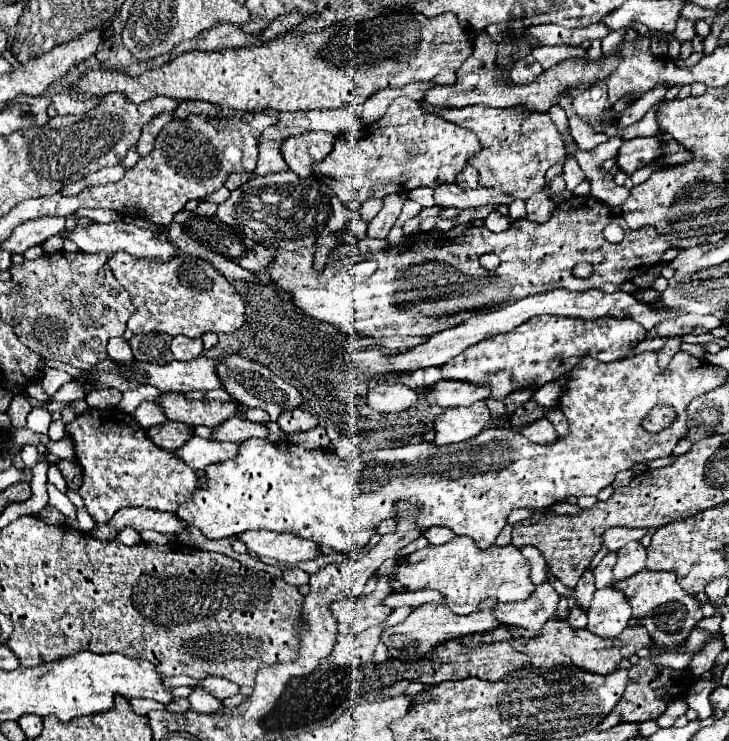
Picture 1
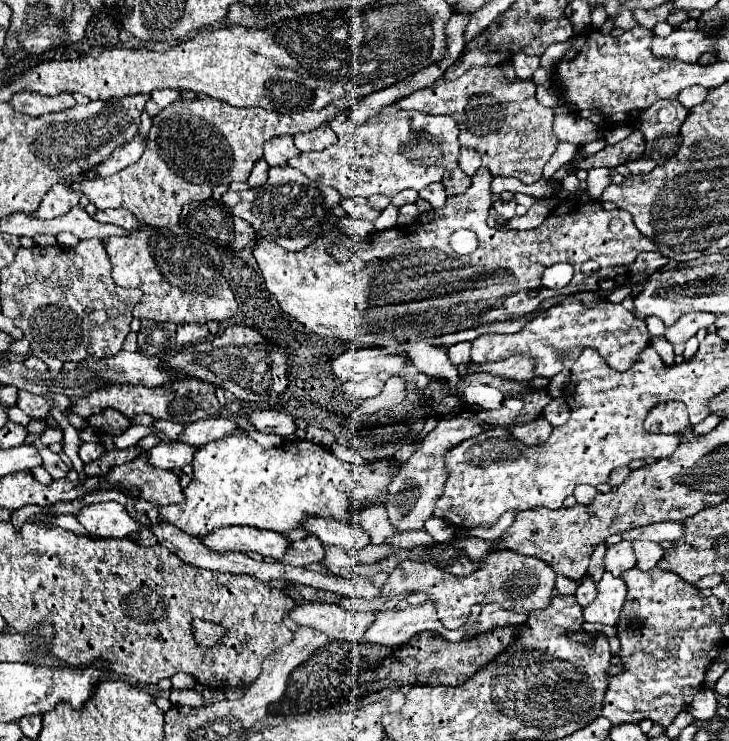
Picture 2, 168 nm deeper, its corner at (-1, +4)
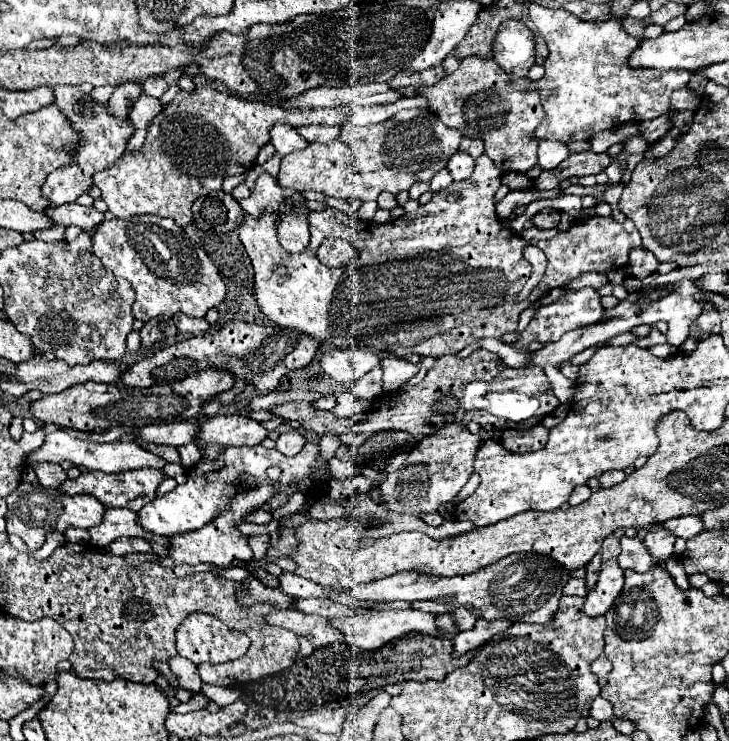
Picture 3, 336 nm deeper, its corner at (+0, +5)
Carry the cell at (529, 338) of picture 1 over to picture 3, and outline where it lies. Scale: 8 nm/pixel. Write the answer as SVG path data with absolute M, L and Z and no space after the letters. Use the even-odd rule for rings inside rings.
M584 287L584 289L578 289L578 291L566 291L564 295L564 301L556 301L556 303L550 303L546 307L542 307L542 315L536 315L528 327L520 333L518 341L512 343L514 349L528 349L528 345L532 341L542 341L542 343L548 343L548 341L558 341L566 331L572 331L576 327L586 327L586 325L594 325L594 323L600 323L604 321L606 317L606 309L602 307L600 303L600 295L594 287Z

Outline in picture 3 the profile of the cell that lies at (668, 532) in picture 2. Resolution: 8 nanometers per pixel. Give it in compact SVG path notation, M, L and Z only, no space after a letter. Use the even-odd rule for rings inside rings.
M688 515L688 517L676 517L668 523L664 523L664 529L668 529L668 533L682 537L682 539L692 539L702 531L702 519Z

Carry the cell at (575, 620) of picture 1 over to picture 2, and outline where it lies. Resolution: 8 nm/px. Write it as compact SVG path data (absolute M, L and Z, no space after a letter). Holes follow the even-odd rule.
M587 574L583 580L581 580L581 586L577 588L575 592L575 598L577 602L581 602L581 606L589 606L593 600L595 600L595 592L597 592L597 584L591 580L591 576Z

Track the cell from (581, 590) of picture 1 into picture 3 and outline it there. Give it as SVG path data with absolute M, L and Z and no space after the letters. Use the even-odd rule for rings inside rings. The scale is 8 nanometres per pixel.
M620 529L620 531L614 531L604 543L602 543L602 563L604 561L608 561L608 559L614 559L614 557L618 557L618 553L620 553L620 537L624 535L624 529Z

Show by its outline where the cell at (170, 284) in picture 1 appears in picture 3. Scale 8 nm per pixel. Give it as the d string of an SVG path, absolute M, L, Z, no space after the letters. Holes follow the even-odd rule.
M138 215L126 221L106 219L96 227L92 243L102 265L134 287L136 301L132 311L140 321L148 321L156 315L174 317L176 313L202 319L226 299L226 285L208 253L172 219L158 215Z

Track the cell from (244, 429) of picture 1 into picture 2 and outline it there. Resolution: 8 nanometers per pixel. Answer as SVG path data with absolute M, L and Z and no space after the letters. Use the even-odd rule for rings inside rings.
M207 418L207 420L197 420L185 426L185 430L179 434L179 442L189 444L189 446L203 446L209 444L217 438L225 438L235 432L235 422L225 420L225 418Z

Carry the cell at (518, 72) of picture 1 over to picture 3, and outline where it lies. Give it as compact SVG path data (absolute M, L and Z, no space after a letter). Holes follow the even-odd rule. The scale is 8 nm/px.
M514 25L500 29L494 39L492 59L508 73L526 77L528 69L534 65L534 37L524 25Z

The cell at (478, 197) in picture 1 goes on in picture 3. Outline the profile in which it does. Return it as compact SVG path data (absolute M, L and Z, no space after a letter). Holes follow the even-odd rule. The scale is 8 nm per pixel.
M456 153L448 161L448 171L450 171L454 181L464 181L474 171L474 159L470 155L466 155L466 153Z

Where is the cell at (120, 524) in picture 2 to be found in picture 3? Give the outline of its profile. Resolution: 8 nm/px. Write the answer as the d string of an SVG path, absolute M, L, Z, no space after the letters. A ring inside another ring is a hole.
M20 483L6 499L8 515L6 515L6 531L18 535L30 549L40 549L46 535L52 531L66 531L68 527L90 529L100 525L104 517L104 505L90 495L64 495L58 489L44 489L42 485Z

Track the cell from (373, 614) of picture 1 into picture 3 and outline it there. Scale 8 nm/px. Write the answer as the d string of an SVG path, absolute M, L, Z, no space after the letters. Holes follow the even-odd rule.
M292 607L270 611L266 615L266 621L270 625L290 629L296 635L310 639L314 647L324 647L334 641L344 641L344 635L340 633L340 629L330 625L330 619L320 617L320 615L308 615L298 609L292 609Z

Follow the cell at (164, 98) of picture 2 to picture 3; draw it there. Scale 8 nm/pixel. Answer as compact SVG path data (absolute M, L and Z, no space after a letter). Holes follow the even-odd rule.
M150 77L150 79L146 79L142 83L142 87L144 87L144 93L146 95L156 97L156 99L160 99L168 91L168 83L162 77Z

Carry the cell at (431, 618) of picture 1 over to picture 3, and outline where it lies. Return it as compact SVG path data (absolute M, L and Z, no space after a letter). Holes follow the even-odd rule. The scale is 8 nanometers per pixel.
M390 609L390 611L374 611L374 613L364 613L364 615L352 615L352 617L342 617L342 619L332 619L332 625L344 633L348 645L358 647L358 649L366 649L366 651L380 649L382 645L386 645L392 639L396 639L404 633L410 633L410 631L418 631L418 633L434 635L434 637L440 633L440 629L434 625L434 615L424 613L420 609L402 609L402 611Z

